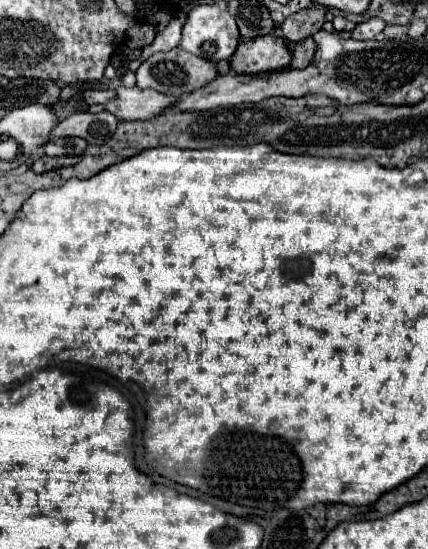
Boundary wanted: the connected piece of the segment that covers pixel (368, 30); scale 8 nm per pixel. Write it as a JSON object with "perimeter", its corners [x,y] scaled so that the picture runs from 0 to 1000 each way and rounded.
{"perimeter":[[[862,35],[862,38],[848,38],[839,42],[825,56],[820,56],[820,67],[825,71],[871,71],[881,60],[890,60],[900,53],[900,38],[886,38],[886,35]]]}

